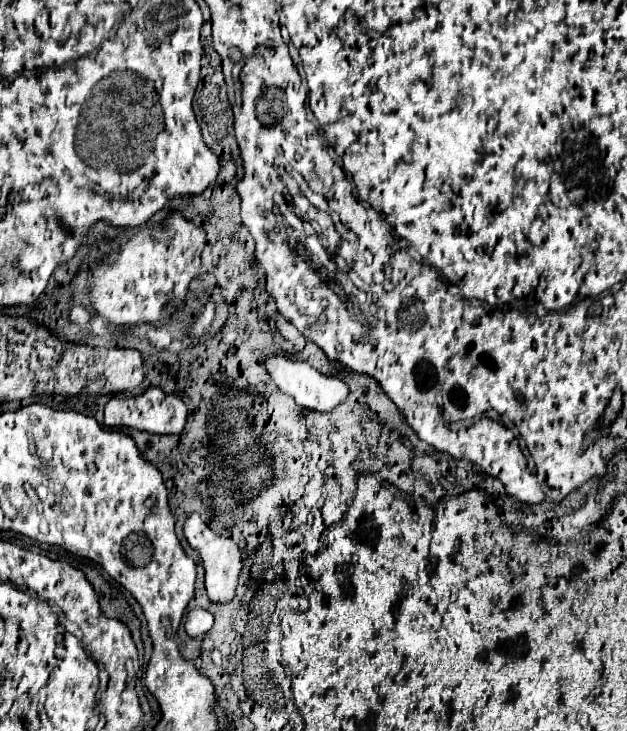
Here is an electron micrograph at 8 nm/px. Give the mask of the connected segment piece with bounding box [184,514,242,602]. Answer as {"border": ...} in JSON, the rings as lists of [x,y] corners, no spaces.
{"border":[[[190,514],[184,520],[184,536],[188,540],[188,544],[200,554],[204,570],[206,570],[206,592],[208,598],[212,602],[228,602],[234,596],[234,588],[238,584],[238,572],[242,568],[242,552],[238,548],[236,542],[232,542],[232,538],[226,536],[216,536],[198,514]]]}

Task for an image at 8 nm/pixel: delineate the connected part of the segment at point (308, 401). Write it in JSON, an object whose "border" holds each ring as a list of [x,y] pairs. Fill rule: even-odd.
{"border":[[[272,354],[264,360],[266,364],[266,370],[268,374],[272,376],[272,380],[276,382],[276,386],[294,398],[294,402],[298,406],[302,406],[304,410],[310,410],[310,412],[332,412],[334,408],[338,408],[342,402],[346,402],[350,390],[348,386],[334,378],[334,376],[324,376],[320,374],[318,370],[314,370],[308,362],[290,362],[288,358],[280,356],[280,354]]]}

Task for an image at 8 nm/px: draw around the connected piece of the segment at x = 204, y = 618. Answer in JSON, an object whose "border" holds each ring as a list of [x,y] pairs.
{"border":[[[202,608],[192,610],[186,618],[186,624],[184,624],[188,636],[202,636],[210,630],[210,626],[212,626],[212,614]]]}

